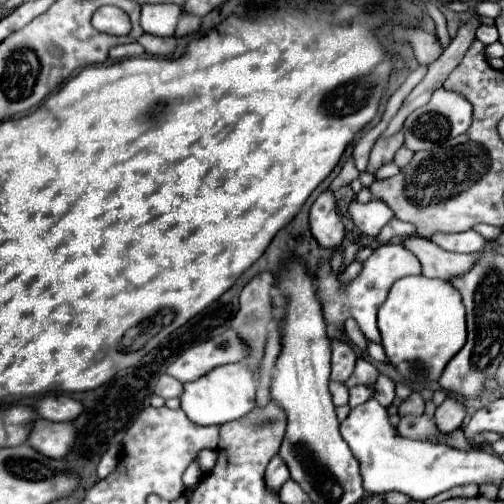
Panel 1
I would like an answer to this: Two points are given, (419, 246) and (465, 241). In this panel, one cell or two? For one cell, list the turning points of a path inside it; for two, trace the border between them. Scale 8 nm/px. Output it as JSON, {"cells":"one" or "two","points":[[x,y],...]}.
{"cells":"two","points":[[430,239],[437,246],[449,252],[458,252],[459,254],[483,252]]}

